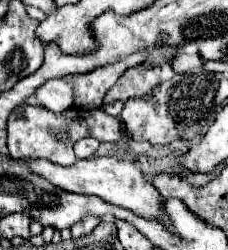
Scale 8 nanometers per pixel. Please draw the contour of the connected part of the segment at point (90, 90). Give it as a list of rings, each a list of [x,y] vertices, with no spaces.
[[[137,52],[133,56],[123,58],[121,62],[113,64],[113,66],[105,66],[105,68],[97,68],[93,72],[87,72],[87,74],[71,76],[73,86],[75,86],[75,106],[85,108],[85,110],[101,108],[105,92],[119,80],[119,76],[123,76],[123,72],[129,66],[133,68],[133,66],[145,64],[147,62],[145,58],[147,58],[145,52]]]

